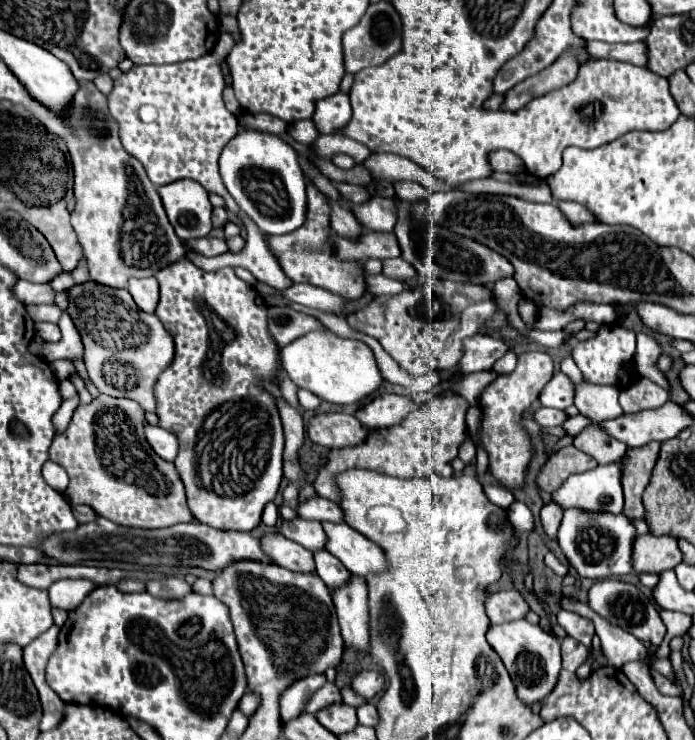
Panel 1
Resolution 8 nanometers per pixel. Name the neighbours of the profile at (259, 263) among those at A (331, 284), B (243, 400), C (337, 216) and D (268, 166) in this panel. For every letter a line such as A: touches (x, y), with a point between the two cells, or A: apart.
A: touches (278, 263)
B: touches (205, 269)
C: apart
D: touches (254, 223)

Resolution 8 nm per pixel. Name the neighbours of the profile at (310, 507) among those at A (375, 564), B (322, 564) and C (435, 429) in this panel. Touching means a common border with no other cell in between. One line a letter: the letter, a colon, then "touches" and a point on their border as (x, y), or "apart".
A: touches (331, 521)
B: apart
C: touches (326, 498)

